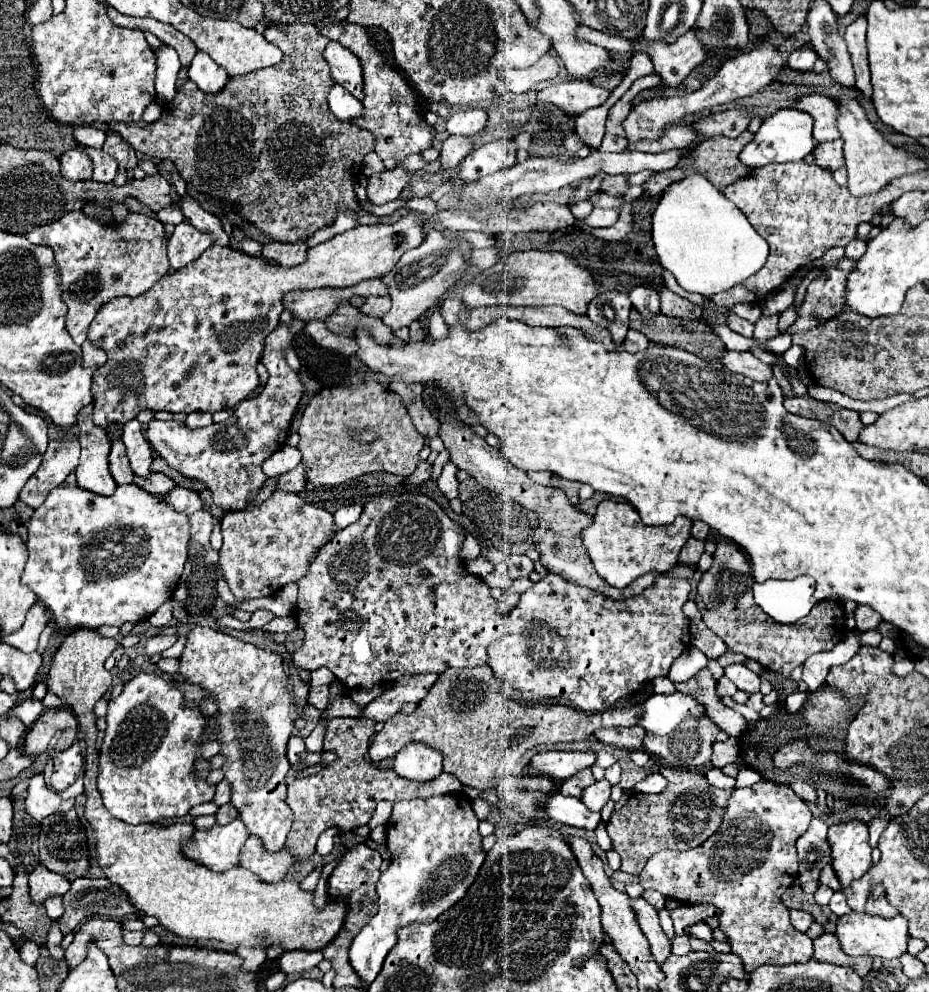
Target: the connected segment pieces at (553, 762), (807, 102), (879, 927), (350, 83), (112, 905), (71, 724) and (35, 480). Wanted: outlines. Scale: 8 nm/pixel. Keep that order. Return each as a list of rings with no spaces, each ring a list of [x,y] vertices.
[[[539,752],[531,758],[531,768],[543,776],[565,780],[583,768],[591,768],[595,760],[595,752]]]
[[[809,94],[791,104],[791,108],[799,108],[813,118],[813,138],[815,142],[831,142],[839,138],[839,130],[835,126],[837,110],[835,102],[823,94]]]
[[[849,912],[839,918],[837,932],[839,942],[843,946],[843,952],[849,956],[877,956],[883,960],[899,958],[907,952],[907,918],[897,914],[893,918],[881,918],[881,916],[871,916],[867,912]]]
[[[329,42],[327,48],[323,50],[323,58],[329,64],[333,82],[341,84],[343,88],[347,88],[347,92],[351,92],[351,96],[361,100],[363,74],[361,74],[361,62],[357,60],[357,56],[345,46],[341,46],[339,42]]]
[[[75,878],[71,882],[71,890],[63,896],[63,906],[65,912],[59,918],[59,930],[61,934],[69,934],[75,932],[79,928],[79,924],[83,924],[83,920],[87,920],[87,916],[103,916],[109,920],[125,920],[125,918],[133,918],[137,916],[137,908],[131,904],[129,896],[117,886],[111,884],[107,878]]]
[[[65,708],[45,710],[41,718],[33,724],[33,728],[25,734],[23,752],[29,756],[43,754],[49,746],[49,740],[59,730],[63,735],[58,741],[58,750],[63,751],[69,748],[77,738],[77,720],[71,714],[71,710],[65,710]]]
[[[61,434],[57,440],[49,442],[47,452],[43,454],[41,468],[27,480],[19,500],[31,508],[39,508],[47,494],[61,486],[65,478],[75,472],[79,464],[79,442],[73,434]]]

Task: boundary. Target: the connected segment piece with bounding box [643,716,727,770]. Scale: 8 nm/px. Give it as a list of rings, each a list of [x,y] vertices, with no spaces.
[[[707,716],[699,718],[699,720],[683,720],[683,724],[679,724],[679,728],[675,728],[675,732],[667,734],[667,736],[655,736],[655,734],[645,734],[645,750],[663,760],[669,766],[675,768],[683,768],[683,770],[693,770],[697,766],[703,766],[711,760],[711,746],[719,740],[727,740],[727,734]]]

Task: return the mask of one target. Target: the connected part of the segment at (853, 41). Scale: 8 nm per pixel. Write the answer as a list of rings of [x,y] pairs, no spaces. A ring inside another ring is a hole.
[[[859,16],[851,26],[847,26],[845,40],[847,40],[847,48],[853,58],[857,90],[865,98],[871,98],[873,90],[871,90],[871,76],[869,76],[869,62],[867,62],[867,20],[865,16]]]

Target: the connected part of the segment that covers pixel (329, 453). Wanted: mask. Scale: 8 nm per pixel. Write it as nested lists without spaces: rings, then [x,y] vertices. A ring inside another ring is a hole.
[[[363,382],[353,384],[353,388],[321,388],[303,410],[301,426],[299,426],[299,452],[303,454],[303,466],[305,466],[305,478],[307,482],[315,486],[339,486],[347,480],[353,480],[357,476],[365,476],[371,472],[389,472],[395,476],[409,476],[413,474],[415,466],[419,464],[419,452],[425,446],[425,438],[415,430],[407,410],[401,404],[401,396],[385,392],[385,388],[379,382]],[[371,428],[379,434],[379,440],[373,444],[357,444],[353,436],[363,430]]]

